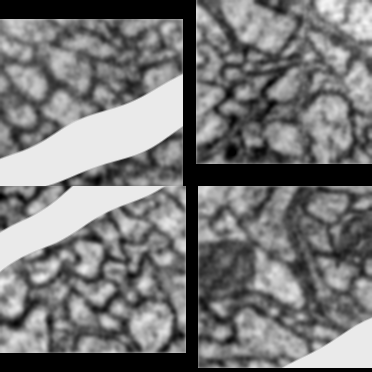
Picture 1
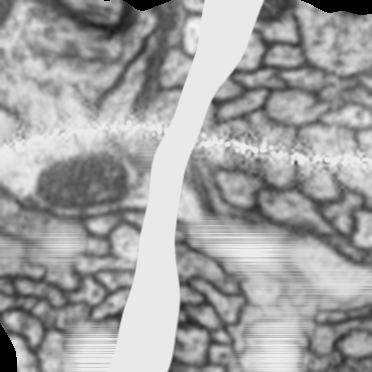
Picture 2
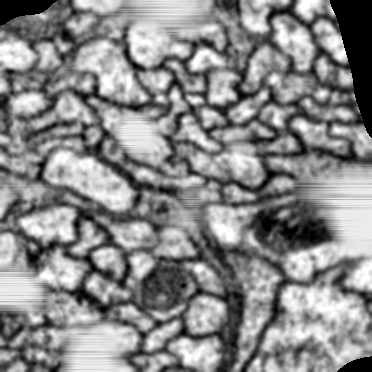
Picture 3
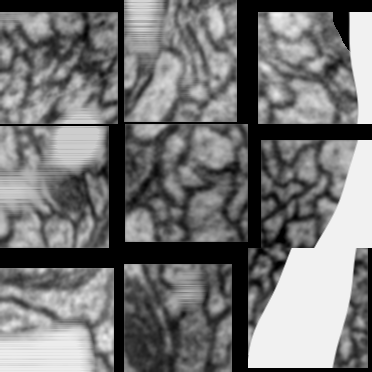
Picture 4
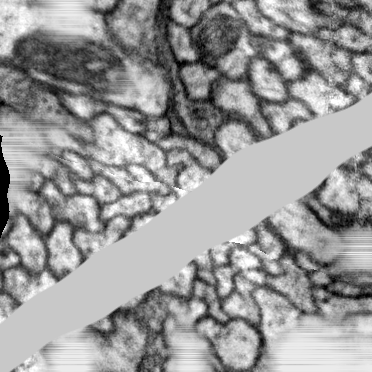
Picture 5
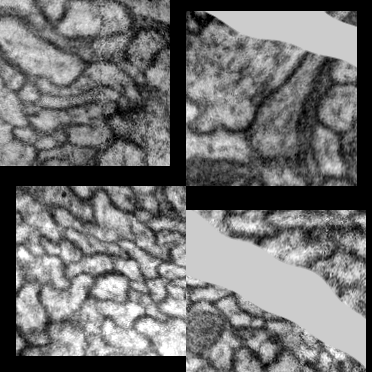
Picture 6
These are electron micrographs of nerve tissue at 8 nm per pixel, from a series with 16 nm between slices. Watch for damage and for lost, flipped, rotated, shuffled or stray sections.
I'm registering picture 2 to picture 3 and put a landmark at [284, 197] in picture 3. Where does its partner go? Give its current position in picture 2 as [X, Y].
[98, 213]

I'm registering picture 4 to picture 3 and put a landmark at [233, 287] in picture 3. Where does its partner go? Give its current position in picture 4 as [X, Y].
[84, 276]

